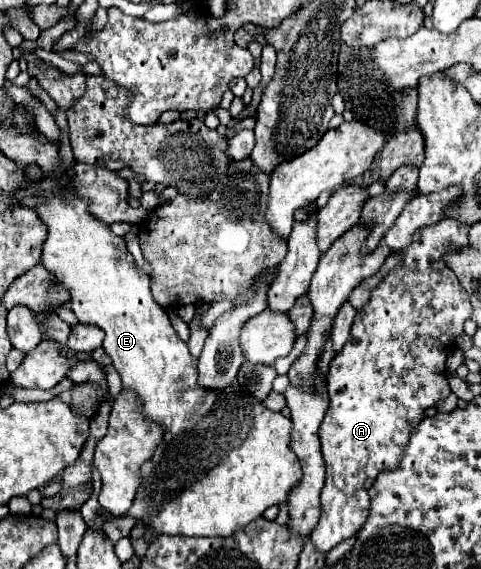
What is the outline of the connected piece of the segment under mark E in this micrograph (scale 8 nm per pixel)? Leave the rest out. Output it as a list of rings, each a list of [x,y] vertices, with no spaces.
[[[73,181],[41,193],[41,199],[43,203],[35,207],[47,227],[41,263],[71,291],[71,309],[77,319],[105,331],[103,349],[113,359],[113,365],[123,379],[123,389],[133,389],[143,401],[143,413],[165,427],[163,443],[157,447],[153,459],[141,467],[143,483],[127,515],[147,523],[155,533],[229,537],[263,515],[267,507],[285,503],[289,489],[301,479],[299,459],[289,449],[291,419],[269,411],[263,403],[249,399],[249,395],[239,389],[205,391],[197,387],[195,359],[191,357],[187,343],[181,341],[171,327],[163,307],[155,303],[151,295],[151,277],[135,265],[125,239],[117,237],[107,223],[89,213],[89,201],[73,193]]]

